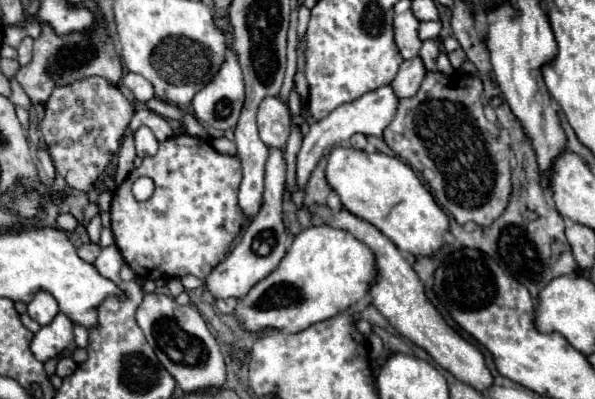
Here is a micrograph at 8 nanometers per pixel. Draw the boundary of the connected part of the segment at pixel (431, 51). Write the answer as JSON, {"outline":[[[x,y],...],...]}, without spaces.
{"outline":[[[438,40],[422,42],[422,48],[420,48],[418,56],[422,58],[426,72],[434,72],[436,70],[436,58],[438,58]]]}

